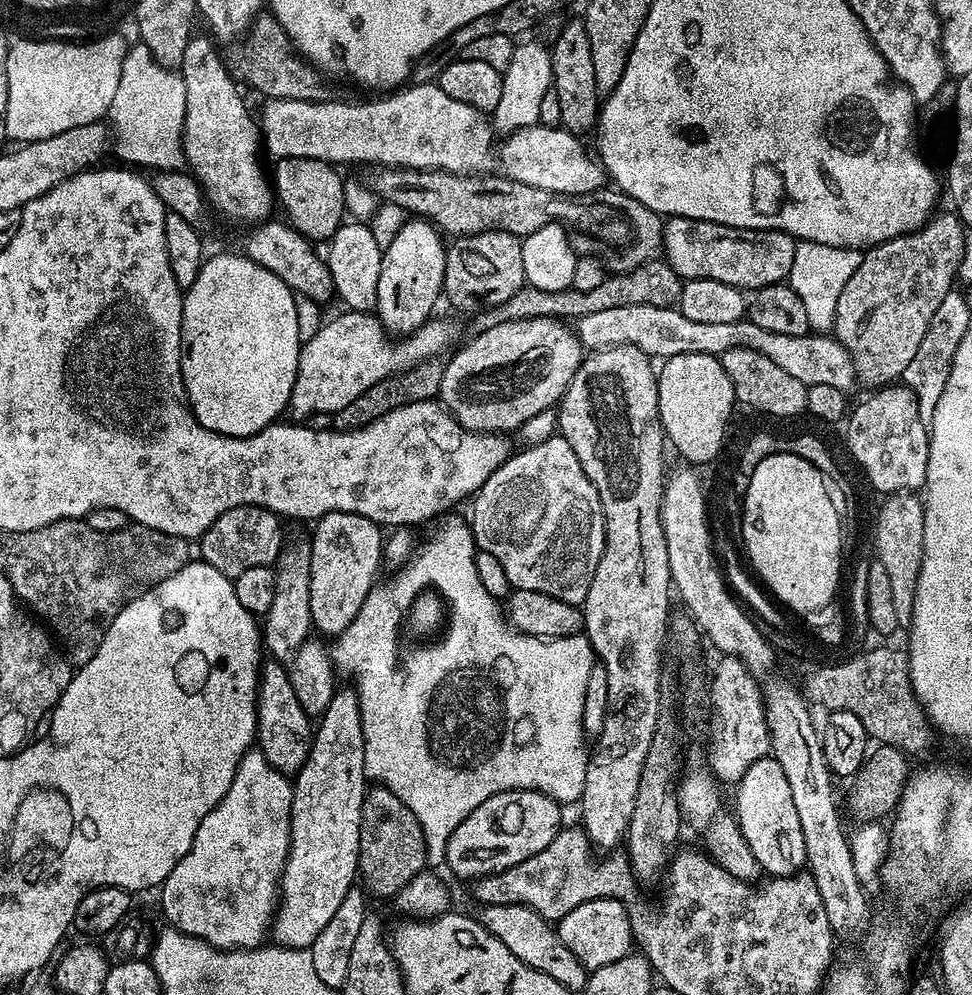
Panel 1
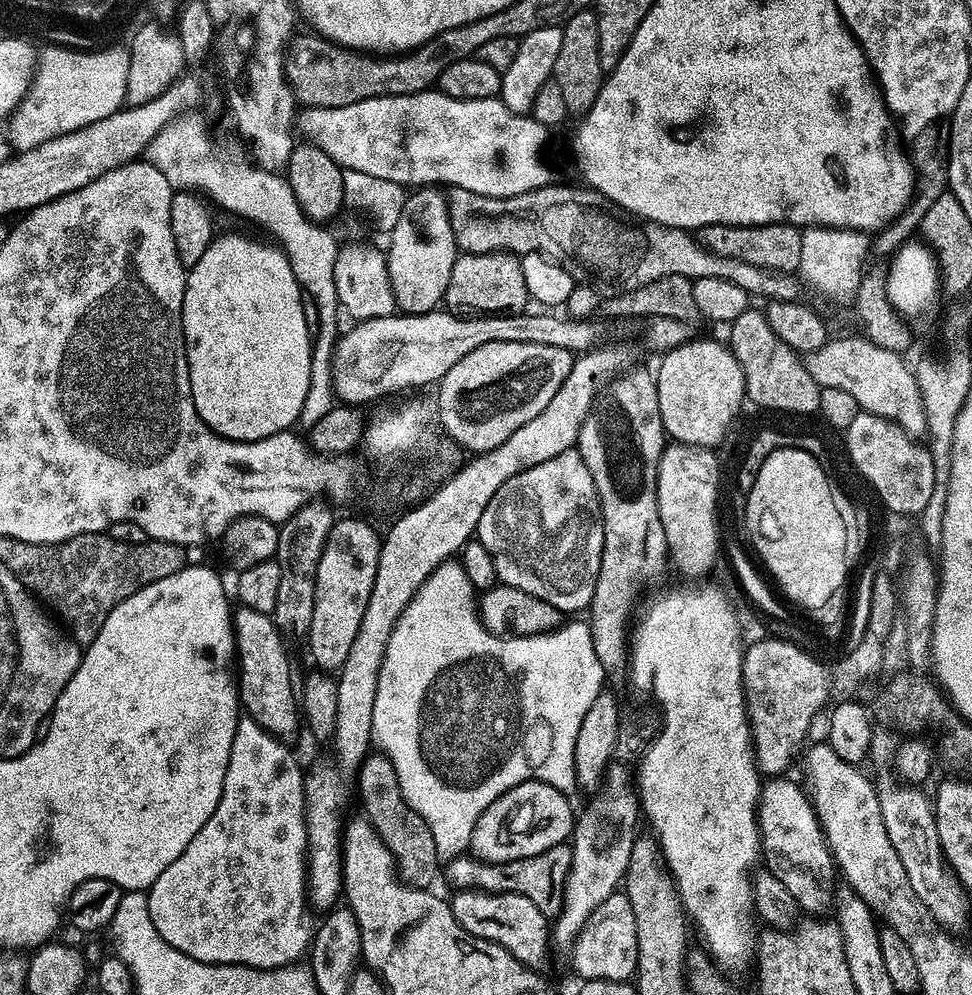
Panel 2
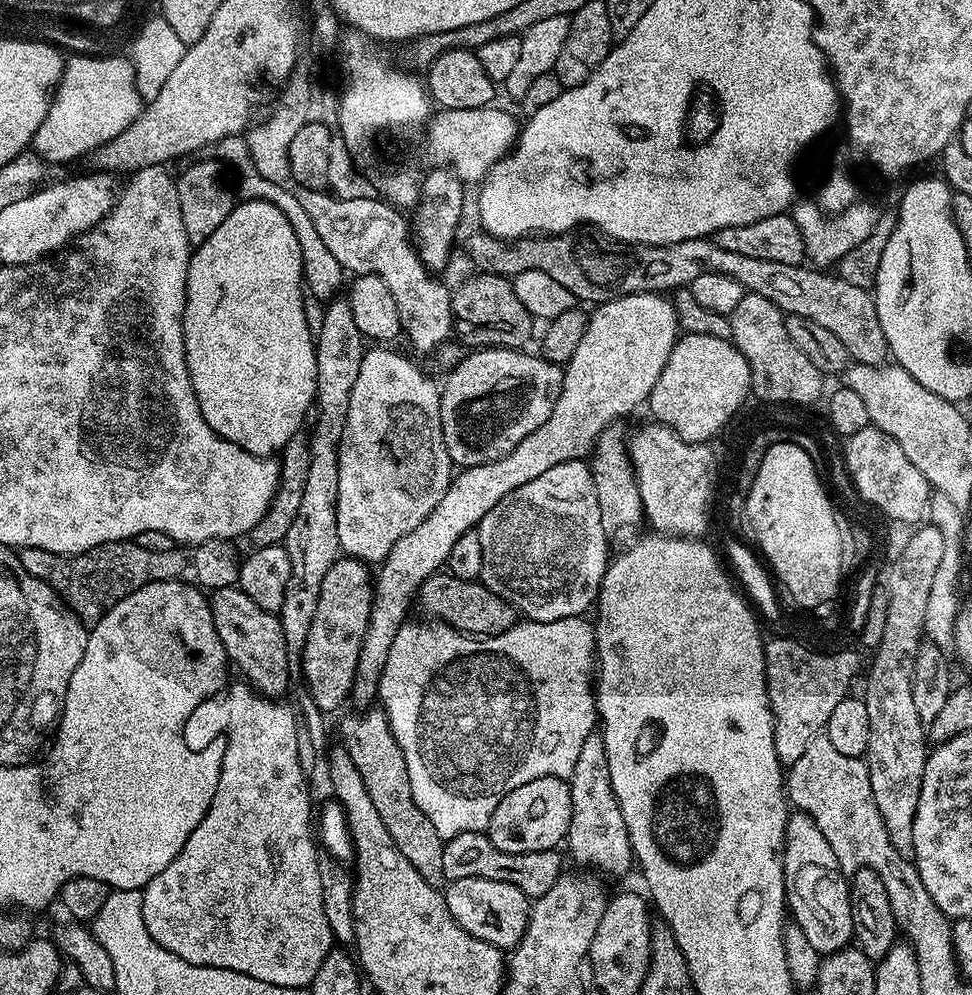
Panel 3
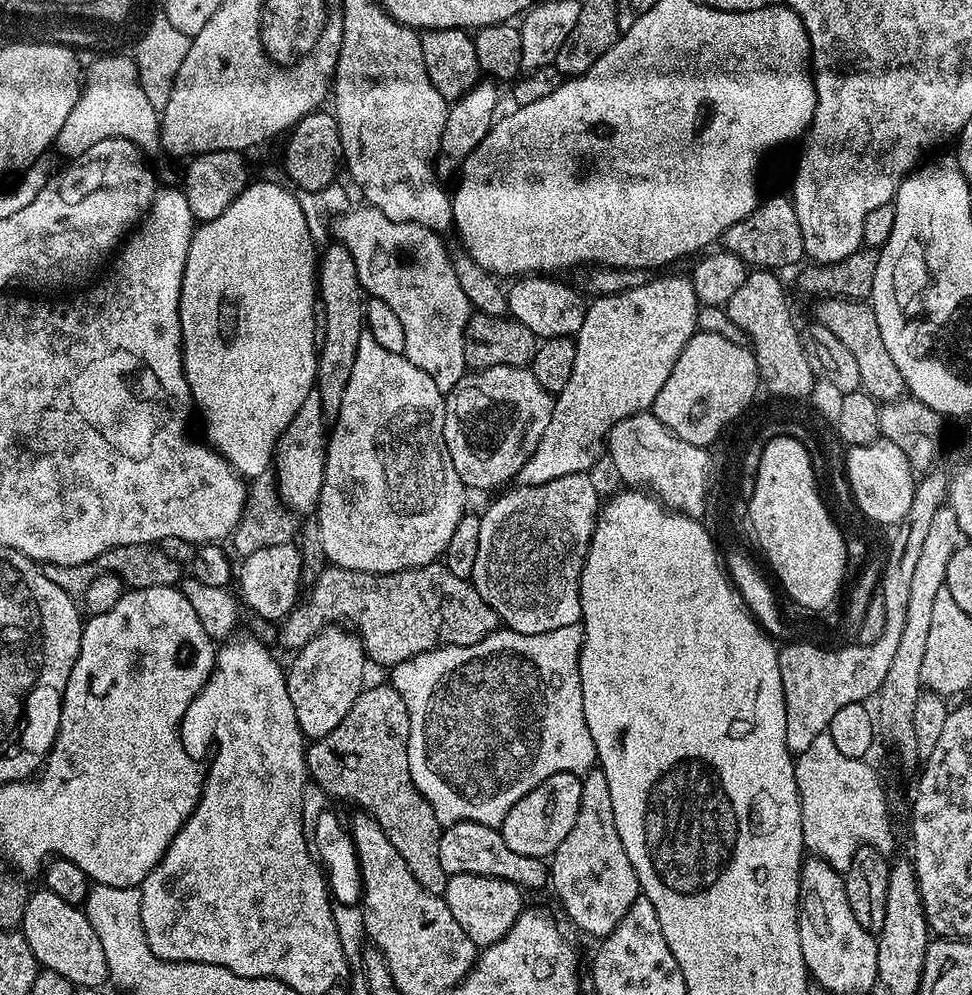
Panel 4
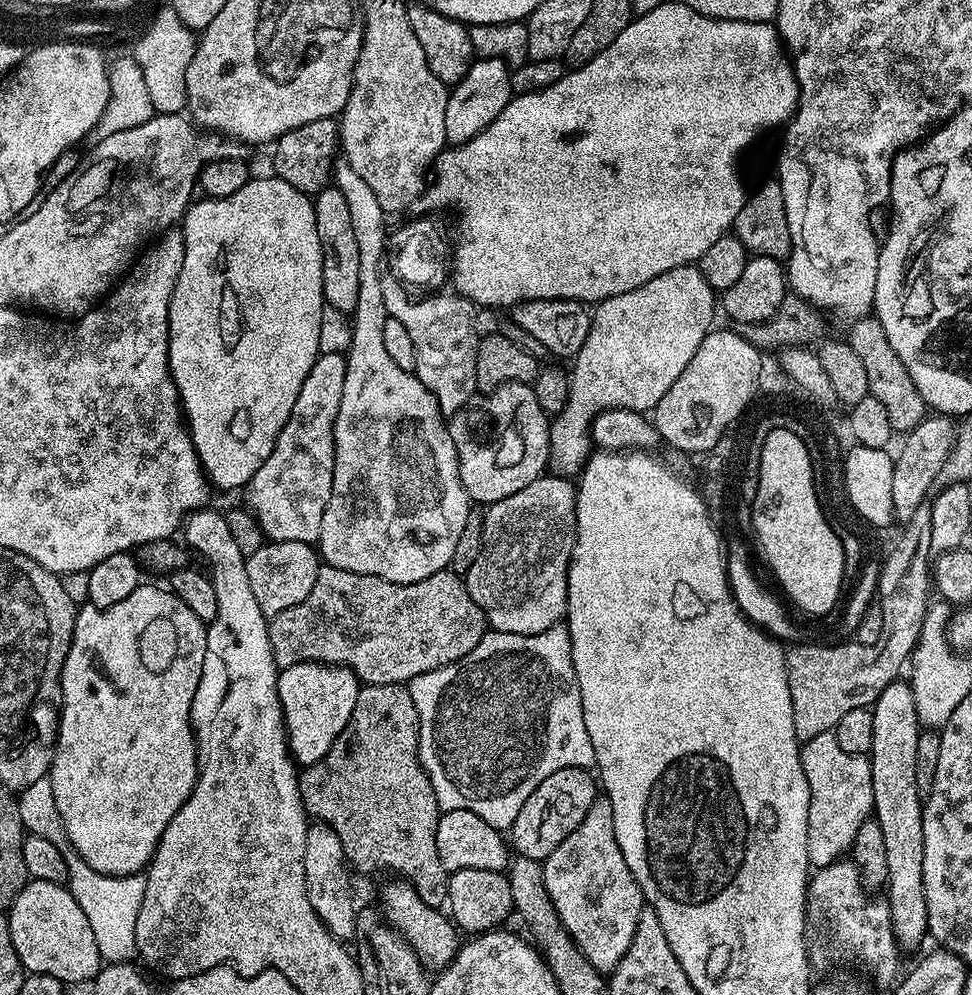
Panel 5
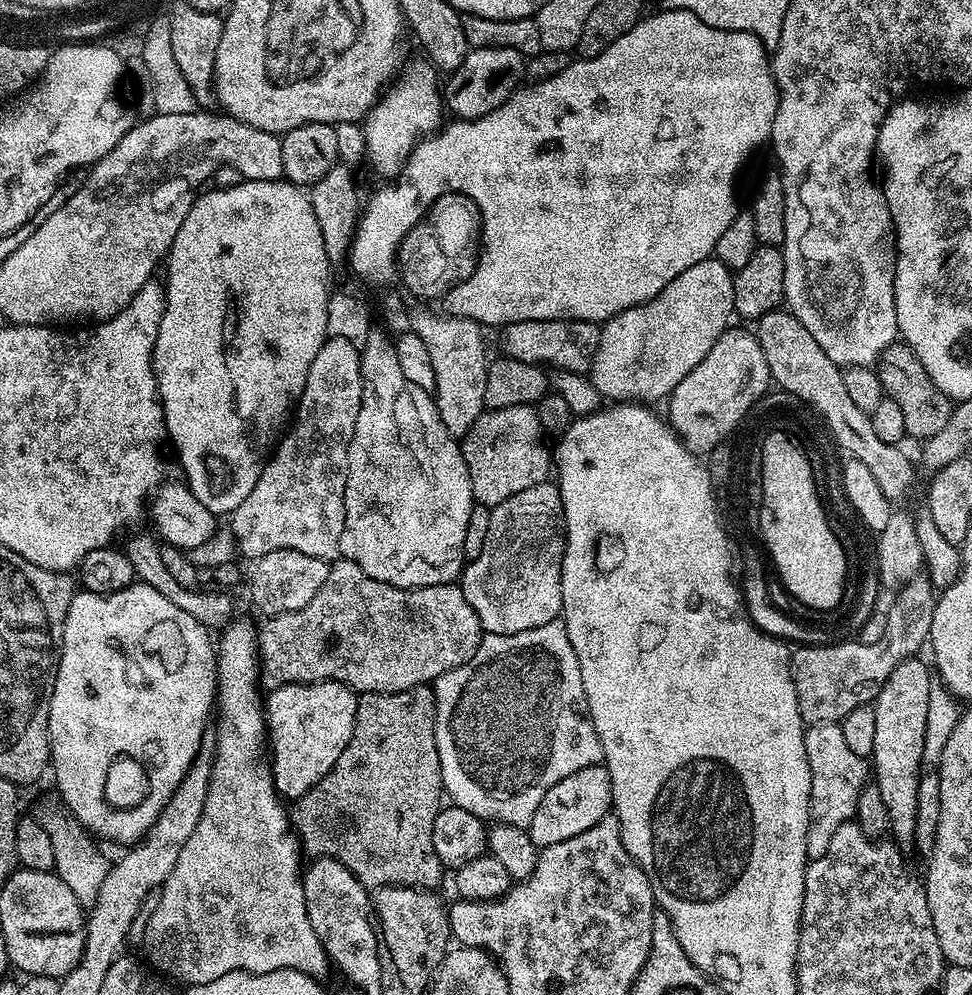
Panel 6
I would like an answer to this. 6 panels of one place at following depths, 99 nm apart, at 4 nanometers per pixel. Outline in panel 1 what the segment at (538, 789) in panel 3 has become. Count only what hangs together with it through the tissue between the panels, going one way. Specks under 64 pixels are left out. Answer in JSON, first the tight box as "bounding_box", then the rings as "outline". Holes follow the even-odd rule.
{"bounding_box":[444,790,562,882],"outline":[[[534,790],[494,794],[470,813],[454,834],[450,834],[444,855],[446,868],[467,882],[475,882],[483,876],[518,866],[518,862],[538,854],[538,850],[546,850],[546,846],[554,842],[562,827],[560,812],[561,805]]]}

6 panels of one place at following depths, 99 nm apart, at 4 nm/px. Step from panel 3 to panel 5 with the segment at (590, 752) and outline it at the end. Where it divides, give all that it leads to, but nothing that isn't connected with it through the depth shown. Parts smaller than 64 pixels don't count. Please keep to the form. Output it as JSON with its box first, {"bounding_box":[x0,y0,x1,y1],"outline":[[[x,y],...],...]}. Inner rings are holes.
{"bounding_box":[542,794,646,973],"outline":[[[603,794],[597,795],[590,810],[586,810],[586,818],[582,818],[578,827],[542,863],[546,894],[550,894],[550,902],[554,902],[554,910],[558,910],[562,926],[599,972],[612,973],[626,950],[630,950],[634,932],[638,930],[638,918],[646,901],[634,874],[630,874],[630,866],[626,866],[618,838],[614,838],[614,806],[610,806],[610,798]]]}

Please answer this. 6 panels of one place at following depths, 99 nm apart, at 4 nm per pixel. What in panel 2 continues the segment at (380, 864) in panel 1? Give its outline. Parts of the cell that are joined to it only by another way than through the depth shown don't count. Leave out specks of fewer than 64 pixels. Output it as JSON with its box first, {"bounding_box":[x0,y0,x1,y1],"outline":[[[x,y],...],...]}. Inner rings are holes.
{"bounding_box":[359,754,442,889],"outline":[[[383,754],[365,756],[360,762],[359,776],[360,800],[364,803],[363,815],[368,817],[382,842],[386,842],[390,854],[396,860],[396,871],[400,879],[412,888],[431,889],[436,876],[438,880],[438,865],[442,858],[436,853],[434,834],[430,834],[430,826],[426,826],[426,822],[409,806],[406,798],[402,798],[398,774],[390,758]]]}

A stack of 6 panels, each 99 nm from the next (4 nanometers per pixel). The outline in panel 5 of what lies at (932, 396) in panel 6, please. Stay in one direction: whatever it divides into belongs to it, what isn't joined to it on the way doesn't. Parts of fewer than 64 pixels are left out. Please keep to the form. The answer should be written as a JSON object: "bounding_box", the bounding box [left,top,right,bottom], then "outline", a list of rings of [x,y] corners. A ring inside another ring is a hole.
{"bounding_box":[846,314,926,434],"outline":[[[869,314],[856,321],[847,329],[846,342],[858,354],[862,367],[866,369],[868,391],[871,396],[878,398],[882,406],[886,406],[886,414],[890,414],[890,426],[893,433],[907,434],[914,426],[918,426],[926,415],[926,405],[922,394],[918,394],[918,386],[914,386],[914,378],[902,366],[898,354],[894,354],[894,346],[886,338],[886,330],[882,330],[880,321],[875,315]]]}

